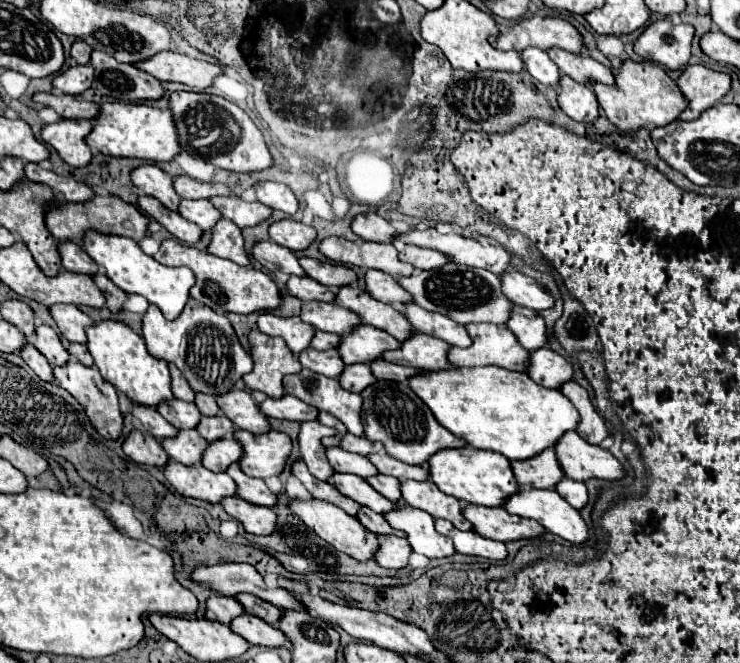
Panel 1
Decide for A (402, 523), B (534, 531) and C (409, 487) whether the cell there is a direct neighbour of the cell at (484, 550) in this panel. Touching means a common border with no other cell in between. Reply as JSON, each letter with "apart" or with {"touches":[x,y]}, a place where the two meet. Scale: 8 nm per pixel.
{"A":{"touches":[444,534]},"B":{"touches":[489,538]},"C":{"touches":[453,524]}}

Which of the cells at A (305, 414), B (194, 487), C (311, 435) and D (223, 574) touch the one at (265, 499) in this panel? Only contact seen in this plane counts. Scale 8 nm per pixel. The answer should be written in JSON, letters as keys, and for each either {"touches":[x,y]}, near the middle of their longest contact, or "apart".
{"A":"apart","B":{"touches":[234,482]},"C":"apart","D":"apart"}

